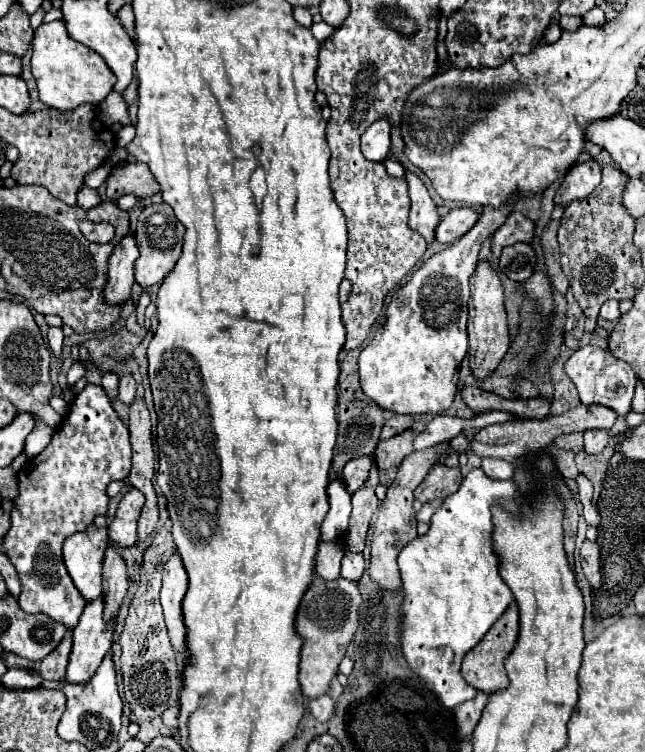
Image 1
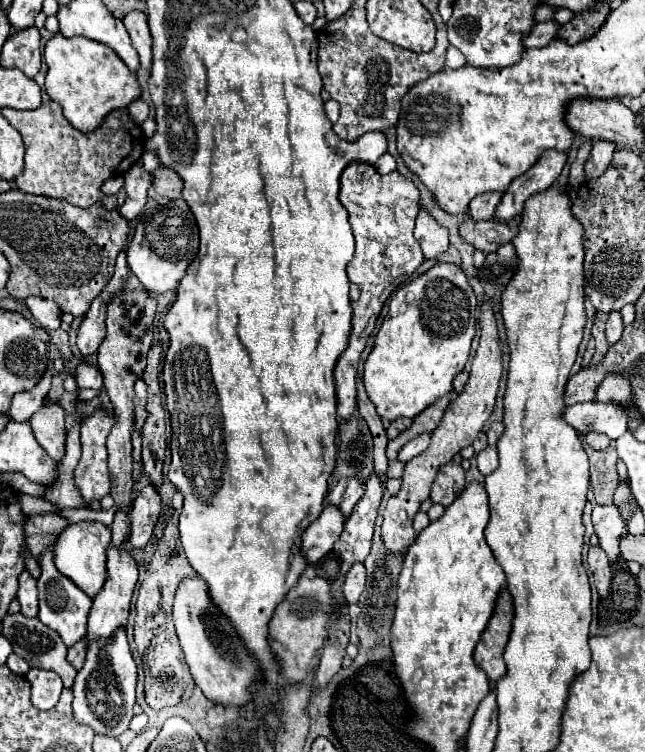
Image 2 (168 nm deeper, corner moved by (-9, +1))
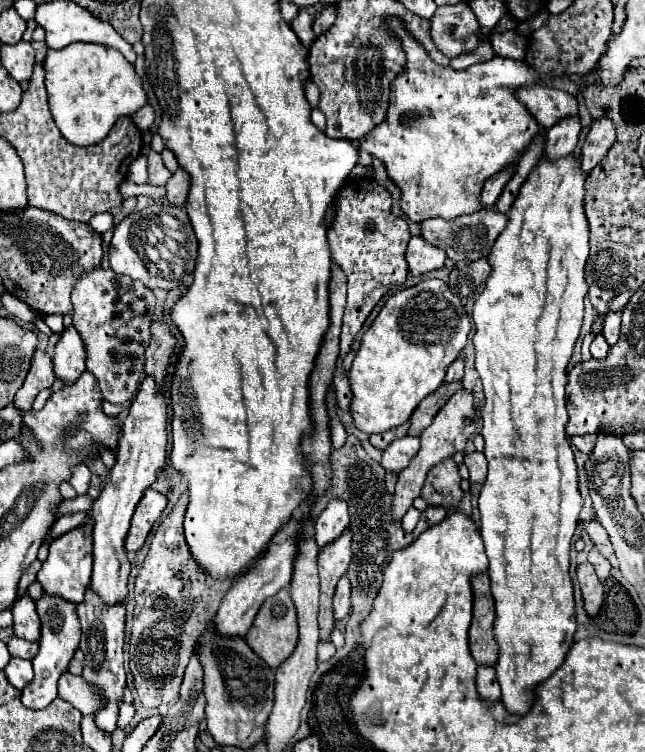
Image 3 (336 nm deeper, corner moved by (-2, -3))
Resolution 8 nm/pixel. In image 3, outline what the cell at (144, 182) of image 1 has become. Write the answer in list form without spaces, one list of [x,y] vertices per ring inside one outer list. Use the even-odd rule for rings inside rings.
[[[178,169],[170,177],[170,181],[166,183],[166,197],[168,197],[170,205],[184,207],[186,197],[188,197],[188,191],[190,191],[190,175],[184,169]]]

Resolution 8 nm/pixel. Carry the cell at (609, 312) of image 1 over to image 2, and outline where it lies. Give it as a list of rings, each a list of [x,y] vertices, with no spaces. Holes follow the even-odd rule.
[[[611,311],[609,313],[609,319],[607,319],[607,341],[609,345],[617,343],[621,339],[621,333],[623,333],[623,319],[621,319],[621,313],[619,311]]]

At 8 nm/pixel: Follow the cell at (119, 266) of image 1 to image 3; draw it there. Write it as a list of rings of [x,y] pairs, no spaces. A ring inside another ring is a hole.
[[[66,327],[60,335],[60,341],[54,347],[54,377],[64,385],[72,385],[86,371],[84,367],[86,351],[82,347],[82,339],[78,339],[78,331],[74,327]]]

